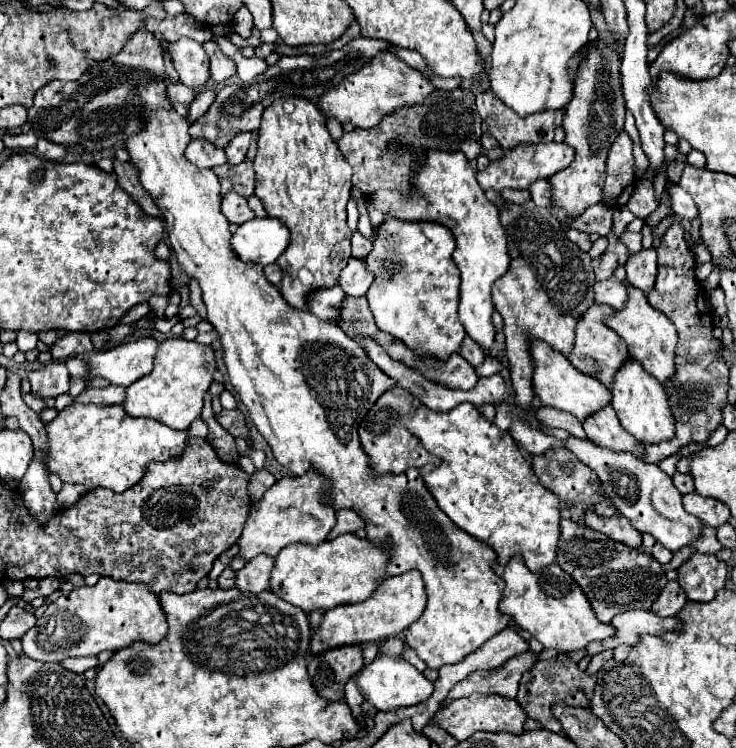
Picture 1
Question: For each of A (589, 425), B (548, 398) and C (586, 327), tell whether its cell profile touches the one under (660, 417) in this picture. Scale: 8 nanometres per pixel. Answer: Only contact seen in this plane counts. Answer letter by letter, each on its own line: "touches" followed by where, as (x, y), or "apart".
A: touches (623, 426)
B: touches (610, 396)
C: touches (616, 371)

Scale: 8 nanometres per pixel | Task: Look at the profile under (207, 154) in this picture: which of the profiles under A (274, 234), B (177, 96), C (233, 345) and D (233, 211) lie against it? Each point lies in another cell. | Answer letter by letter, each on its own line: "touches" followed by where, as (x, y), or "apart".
A: apart
B: apart
C: touches (190, 161)
D: apart

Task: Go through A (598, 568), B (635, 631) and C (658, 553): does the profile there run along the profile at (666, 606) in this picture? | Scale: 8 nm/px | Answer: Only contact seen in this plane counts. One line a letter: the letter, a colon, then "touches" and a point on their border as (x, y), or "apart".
A: touches (657, 595)
B: touches (661, 616)
C: apart

